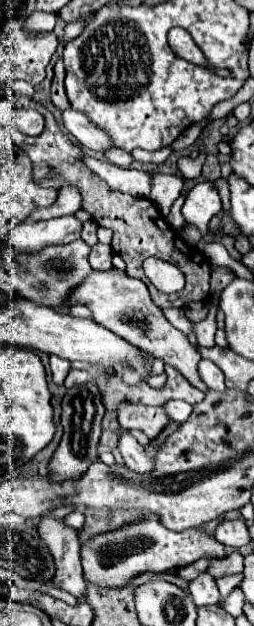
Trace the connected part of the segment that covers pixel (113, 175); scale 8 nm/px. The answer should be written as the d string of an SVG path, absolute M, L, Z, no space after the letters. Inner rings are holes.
M83 154L81 160L83 164L87 164L89 170L93 170L101 180L105 180L115 190L143 198L147 198L151 192L151 174L147 174L145 170L137 170L137 168L125 170L89 154Z

